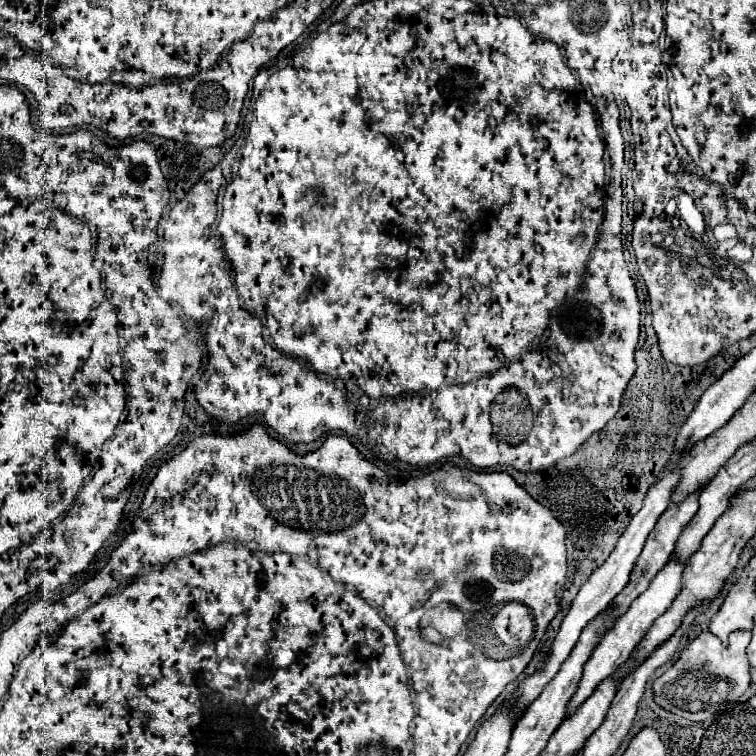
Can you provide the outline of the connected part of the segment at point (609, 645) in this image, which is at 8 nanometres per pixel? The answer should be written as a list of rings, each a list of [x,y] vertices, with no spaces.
[[[676,558],[668,560],[666,566],[652,580],[652,584],[648,586],[648,590],[642,592],[630,604],[628,612],[624,616],[620,616],[620,624],[616,624],[616,628],[612,628],[612,632],[608,632],[608,636],[604,636],[604,644],[600,644],[600,648],[596,648],[596,652],[592,654],[592,660],[588,660],[588,664],[584,666],[584,676],[582,676],[580,684],[578,684],[576,696],[568,704],[568,712],[572,712],[572,708],[580,706],[592,694],[592,688],[596,688],[596,684],[600,684],[600,680],[604,680],[604,676],[616,672],[616,668],[620,664],[624,664],[624,660],[628,660],[628,652],[632,652],[632,648],[636,648],[636,644],[644,638],[644,634],[654,624],[654,620],[658,616],[662,616],[672,606],[674,598],[682,590],[682,574],[684,574],[684,568],[686,568],[686,562],[680,562]]]

